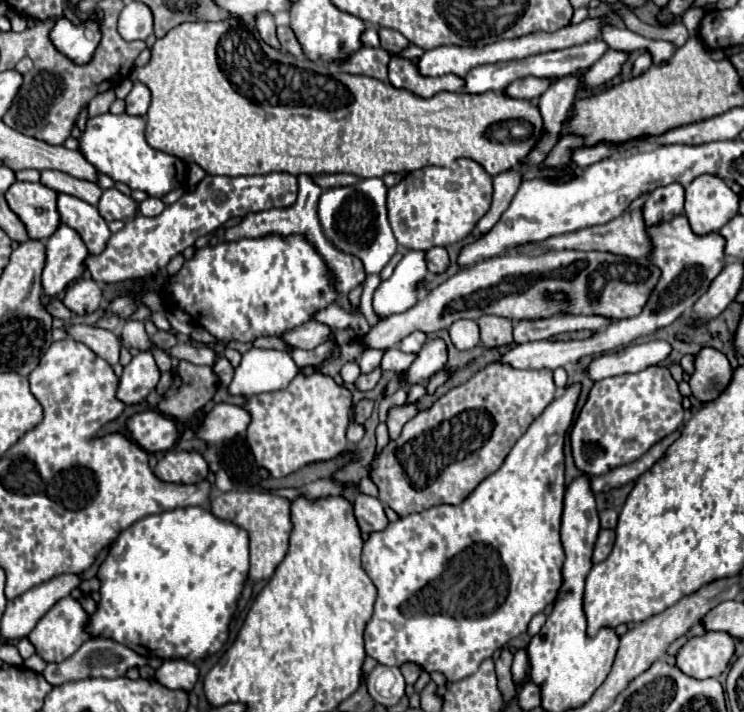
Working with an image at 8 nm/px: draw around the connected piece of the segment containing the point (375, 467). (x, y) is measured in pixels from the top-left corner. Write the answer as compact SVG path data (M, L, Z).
M490 363L474 377L470 377L464 385L450 389L430 409L420 411L412 421L408 421L400 437L394 441L396 449L382 449L378 455L374 455L372 463L368 465L368 477L378 485L378 499L394 509L400 517L442 503L460 505L480 481L484 481L504 463L514 443L526 433L530 423L554 401L554 397L556 387L552 383L552 371L522 371L508 367L506 363Z

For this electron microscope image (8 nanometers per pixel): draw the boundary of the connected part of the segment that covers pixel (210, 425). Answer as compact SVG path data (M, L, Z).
M218 403L212 411L206 413L202 423L196 429L196 437L206 441L208 445L220 445L226 439L234 439L242 431L246 431L250 423L250 415L244 407Z

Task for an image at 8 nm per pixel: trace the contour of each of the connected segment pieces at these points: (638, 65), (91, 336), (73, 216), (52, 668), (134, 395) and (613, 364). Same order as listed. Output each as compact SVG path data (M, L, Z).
M648 51L642 53L634 62L632 76L638 76L643 73L652 64L652 57Z
M66 325L68 335L74 341L82 341L84 345L88 345L96 355L100 355L104 361L108 361L110 365L116 365L120 359L120 341L112 331L94 327L94 325Z
M58 193L56 207L58 207L62 223L66 223L68 227L72 227L80 233L80 237L84 239L84 243L92 255L98 255L100 251L104 251L106 241L110 239L112 233L94 205L82 201L74 195Z
M88 639L72 657L64 659L62 663L48 663L44 669L44 679L48 679L50 685L62 685L68 681L78 681L78 679L88 679L88 677L122 677L126 675L128 669L132 667L144 667L146 657L138 655L126 645L120 645L112 639Z
M138 353L132 361L124 367L118 387L118 399L126 405L140 403L148 397L148 393L158 385L160 371L152 353Z
M658 339L642 343L642 345L628 345L614 353L596 357L588 369L588 375L594 381L600 381L604 377L638 373L638 371L644 371L646 367L664 363L670 357L670 353L672 353L670 343L658 341Z

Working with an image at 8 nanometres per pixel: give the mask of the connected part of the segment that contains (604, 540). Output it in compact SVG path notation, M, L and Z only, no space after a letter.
M602 529L598 533L598 539L596 539L596 545L594 545L594 553L592 553L592 563L600 563L610 555L610 551L614 547L614 539L616 539L614 531Z

